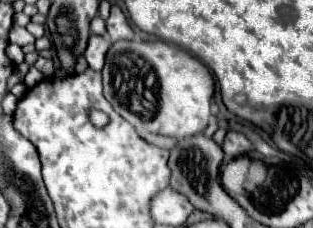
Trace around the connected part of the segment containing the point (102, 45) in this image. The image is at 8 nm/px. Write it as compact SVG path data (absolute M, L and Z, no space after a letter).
M90 35L90 41L88 41L86 53L84 53L84 57L86 57L86 61L88 61L90 69L94 69L94 71L102 71L108 47L110 47L110 41L108 41L106 37Z

